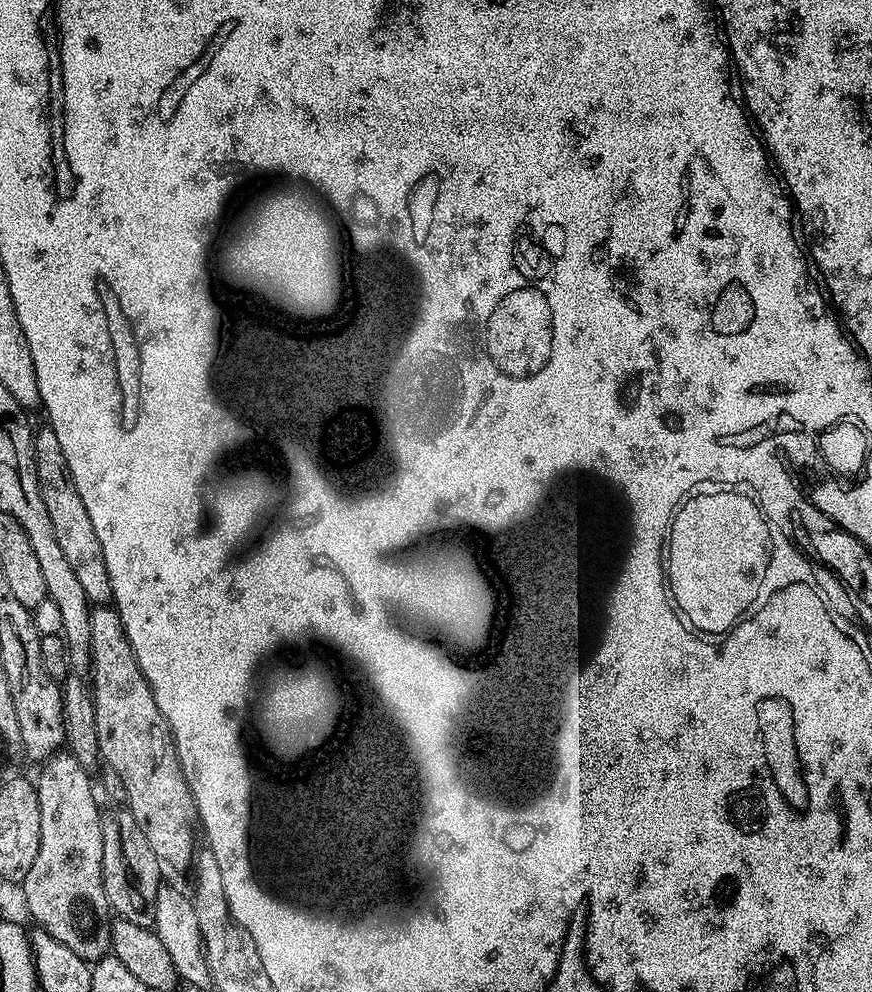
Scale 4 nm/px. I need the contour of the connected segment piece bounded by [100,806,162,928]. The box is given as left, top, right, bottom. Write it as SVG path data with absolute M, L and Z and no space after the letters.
M127 807L112 808L100 817L102 838L104 839L104 855L113 863L122 866L130 885L137 888L137 895L127 900L119 900L120 913L123 919L137 924L139 928L152 928L156 915L156 892L162 886L160 867L162 861L154 850L150 850L150 842L146 842L146 834L142 834L138 822L134 822L134 814Z

